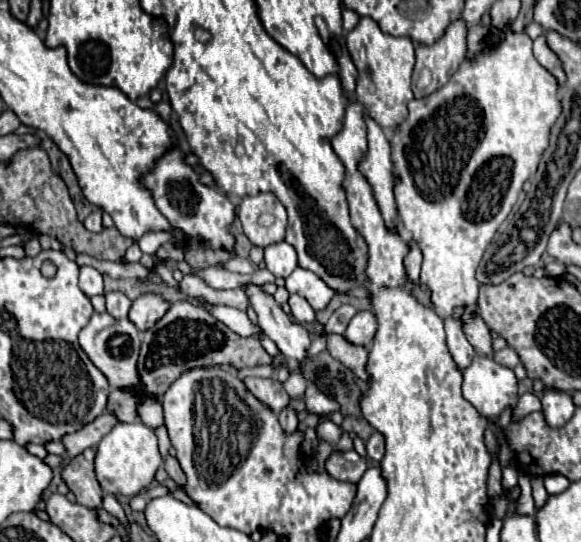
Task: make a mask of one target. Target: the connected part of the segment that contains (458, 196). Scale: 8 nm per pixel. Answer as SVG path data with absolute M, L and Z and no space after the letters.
M503 32L501 38L497 40L497 46L495 48L489 48L487 52L481 52L477 54L475 62L469 62L465 60L459 70L451 76L451 80L441 88L437 90L435 94L427 96L427 98L421 98L421 100L411 100L409 102L409 116L407 120L399 126L399 130L393 134L393 140L391 140L391 158L393 158L393 164L395 164L395 174L401 178L395 186L395 200L397 200L397 208L399 208L399 218L403 220L405 228L411 232L411 236L419 242L421 246L421 252L423 252L423 270L421 270L421 282L427 284L429 292L431 292L431 304L433 304L433 310L437 312L439 318L447 320L453 316L455 308L463 308L463 314L461 314L461 322L463 322L463 332L467 336L467 340L475 346L477 354L493 354L491 350L491 336L489 336L489 328L485 326L485 322L481 320L481 316L477 314L477 290L479 290L479 282L475 278L475 270L481 262L481 256L485 252L485 248L489 246L489 242L493 240L495 232L499 230L499 226L503 224L503 220L509 216L511 208L515 206L517 198L519 198L519 192L523 188L523 182L527 178L531 178L535 172L537 172L537 164L541 160L541 154L545 152L545 148L549 146L549 134L551 134L551 126L557 122L559 114L561 114L561 98L559 98L559 84L557 84L557 78L547 72L539 62L537 58L533 56L533 50L531 50L531 38L523 32L523 34L513 34L513 32Z

